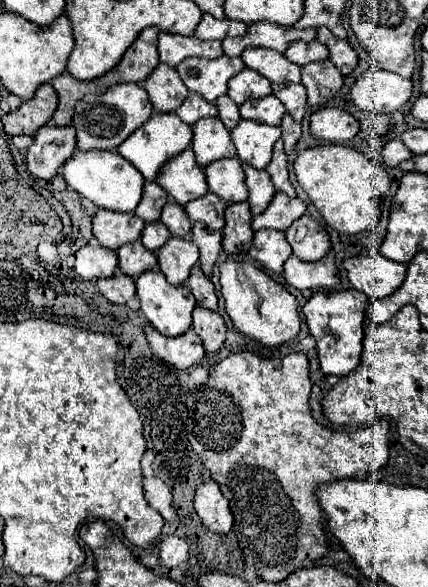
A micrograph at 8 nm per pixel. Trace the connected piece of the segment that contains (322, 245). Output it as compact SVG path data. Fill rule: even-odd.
M303 214L299 220L295 220L285 236L293 248L293 254L305 262L315 262L323 258L331 248L329 234L309 214Z

